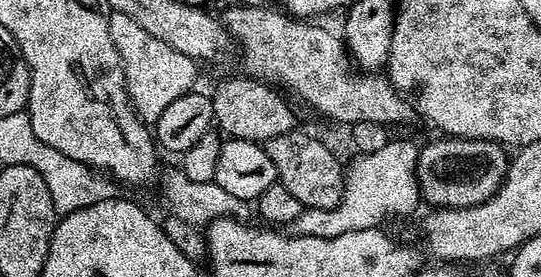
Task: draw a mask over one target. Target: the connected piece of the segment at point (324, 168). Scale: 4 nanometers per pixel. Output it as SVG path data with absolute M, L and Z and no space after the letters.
M300 132L274 135L274 139L263 142L266 155L270 155L274 163L279 184L284 185L286 191L290 191L290 195L294 195L294 199L298 199L305 209L332 209L344 194L345 166L340 166L330 146L323 145L308 133Z

